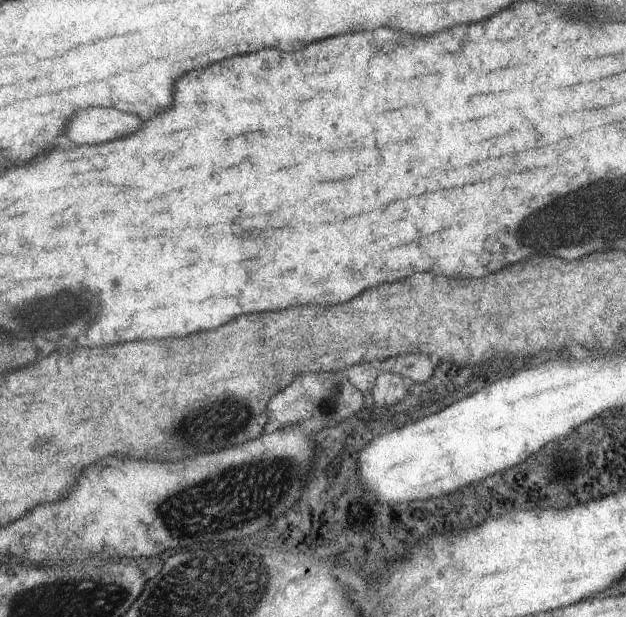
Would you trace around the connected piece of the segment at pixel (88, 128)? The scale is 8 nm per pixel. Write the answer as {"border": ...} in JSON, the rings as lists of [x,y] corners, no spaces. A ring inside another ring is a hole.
{"border":[[[88,108],[74,116],[68,124],[68,136],[76,144],[104,144],[140,130],[142,118],[112,108]]]}

